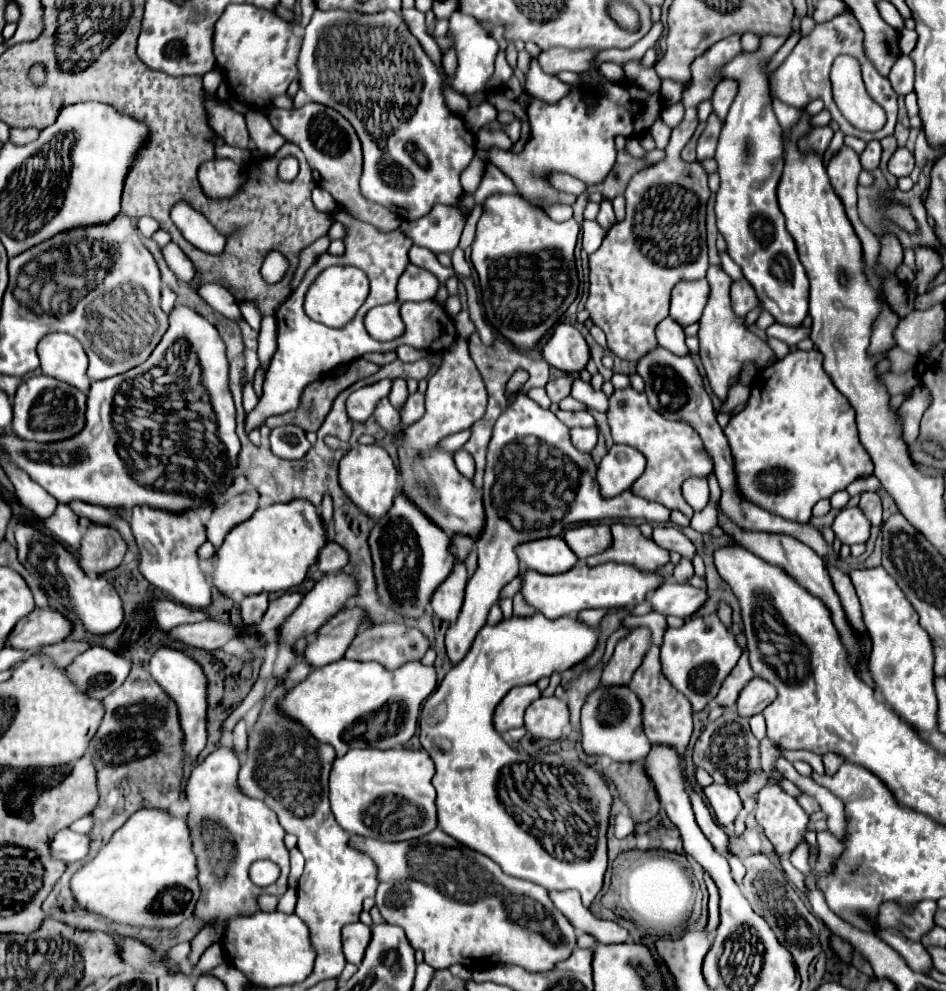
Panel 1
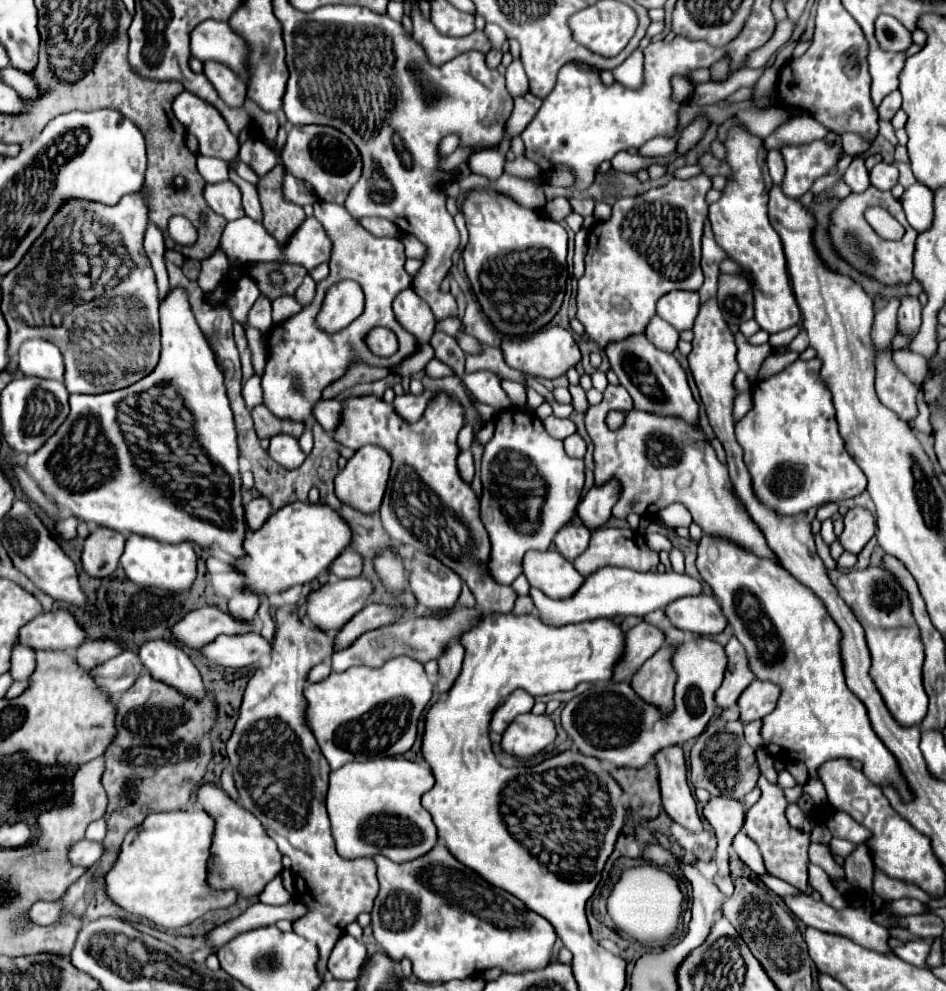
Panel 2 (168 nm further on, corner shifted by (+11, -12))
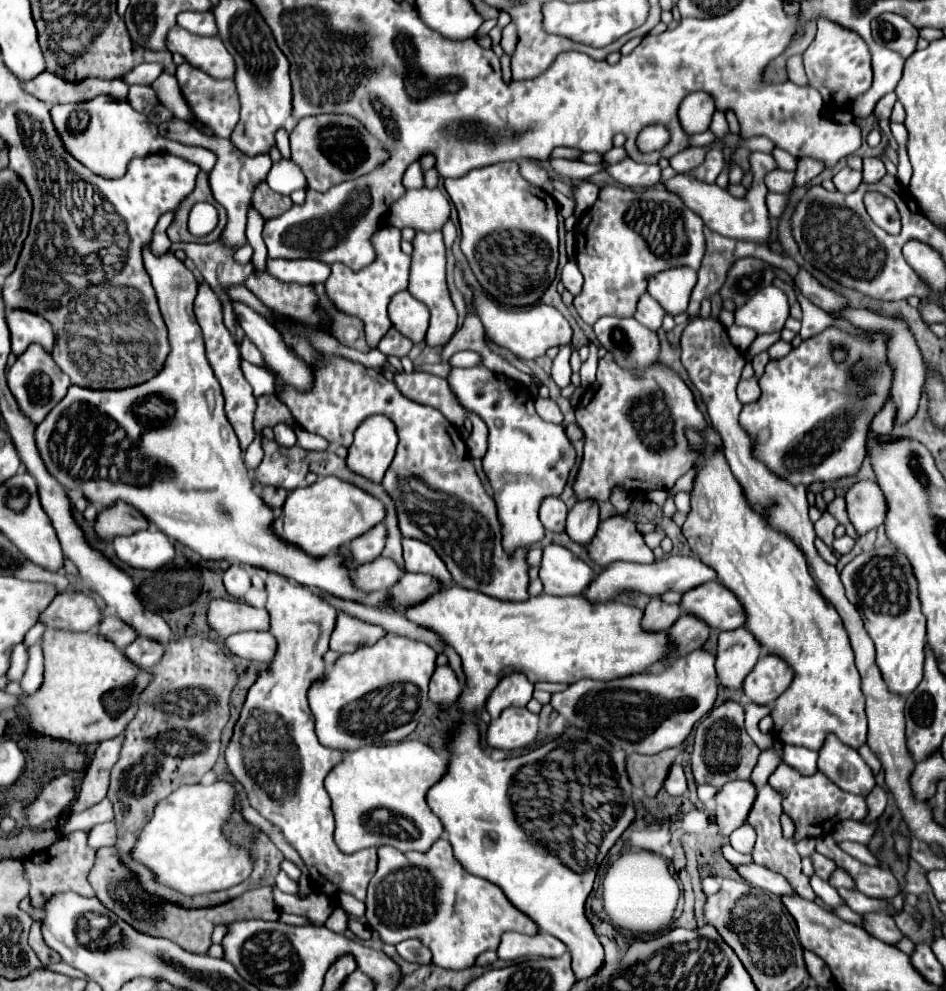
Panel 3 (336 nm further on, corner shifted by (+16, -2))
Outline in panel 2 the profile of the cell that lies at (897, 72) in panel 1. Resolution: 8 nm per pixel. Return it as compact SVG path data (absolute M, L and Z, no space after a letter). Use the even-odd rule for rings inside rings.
M891 92L891 94L881 102L881 106L877 108L879 120L891 120L899 108L901 108L901 94L899 94L899 92Z

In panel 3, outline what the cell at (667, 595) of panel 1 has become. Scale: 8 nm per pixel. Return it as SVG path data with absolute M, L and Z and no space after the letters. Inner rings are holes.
M718 580L684 592L680 608L684 614L688 614L688 610L692 610L692 614L700 614L700 618L704 618L704 622L714 630L734 630L746 622L740 602Z

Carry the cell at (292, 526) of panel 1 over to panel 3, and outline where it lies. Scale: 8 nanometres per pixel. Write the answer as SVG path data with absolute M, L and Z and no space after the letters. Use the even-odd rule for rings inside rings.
M334 476L316 480L312 486L296 488L288 494L280 514L272 522L272 532L292 546L300 546L304 554L322 558L328 552L336 552L342 544L352 542L384 518L384 506L376 498L358 490L356 486L342 482Z

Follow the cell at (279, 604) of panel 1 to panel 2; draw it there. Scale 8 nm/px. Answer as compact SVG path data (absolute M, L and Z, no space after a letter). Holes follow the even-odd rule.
M259 634L243 636L218 636L213 644L201 648L201 652L215 664L243 668L259 662L261 656L271 652L271 644Z

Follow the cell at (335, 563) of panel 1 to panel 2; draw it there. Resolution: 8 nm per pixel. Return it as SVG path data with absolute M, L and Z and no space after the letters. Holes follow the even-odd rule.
M347 548L333 564L331 574L337 578L357 578L363 572L363 556L351 548Z

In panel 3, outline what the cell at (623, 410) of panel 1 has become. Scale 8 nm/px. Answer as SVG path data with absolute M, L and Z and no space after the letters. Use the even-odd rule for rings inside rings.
M610 354L600 358L596 380L584 390L580 404L576 408L576 422L584 430L586 440L584 440L584 458L574 482L574 492L578 500L592 498L598 502L606 502L616 486L636 494L646 494L648 490L664 488L664 484L672 486L680 478L680 474L686 474L702 456L698 450L690 446L686 430L690 428L698 434L704 434L704 430L708 428L704 416L694 404L690 388L674 374L672 368L668 368L666 364L656 364L648 368L644 378L638 380L628 370L620 368Z

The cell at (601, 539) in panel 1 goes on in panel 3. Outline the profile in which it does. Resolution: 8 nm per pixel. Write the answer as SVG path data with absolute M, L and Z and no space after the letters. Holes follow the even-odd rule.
M550 496L540 506L540 522L550 532L558 532L558 534L566 532L566 514L568 514L568 508L560 498Z

